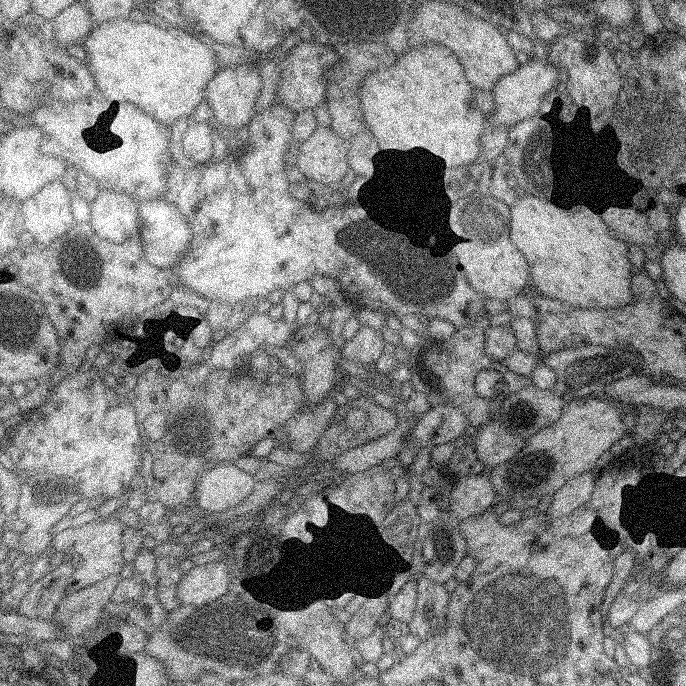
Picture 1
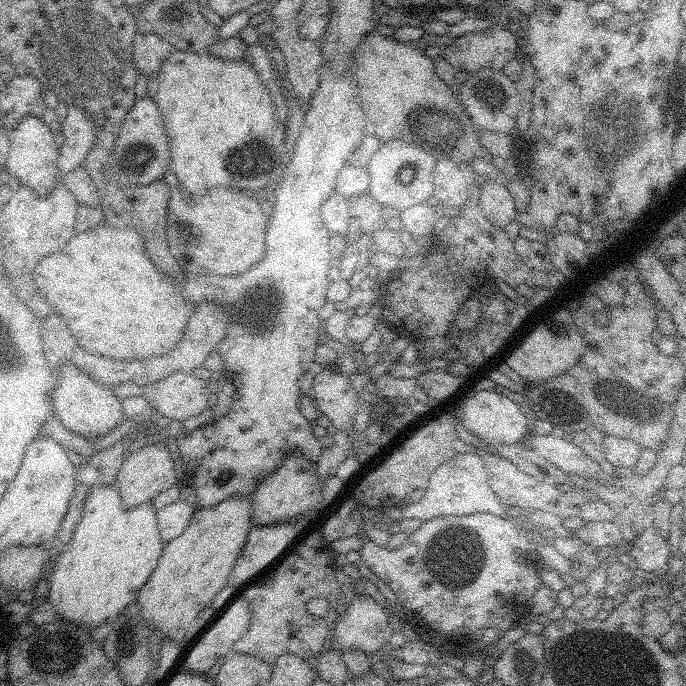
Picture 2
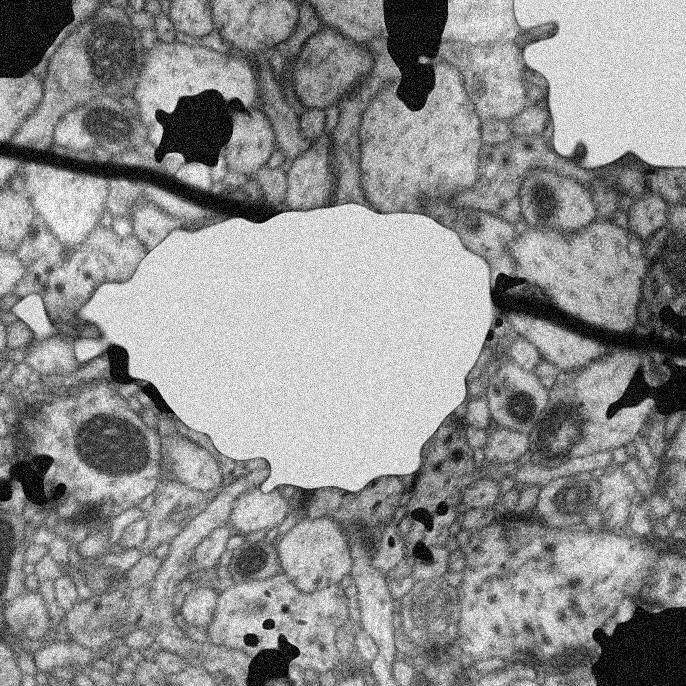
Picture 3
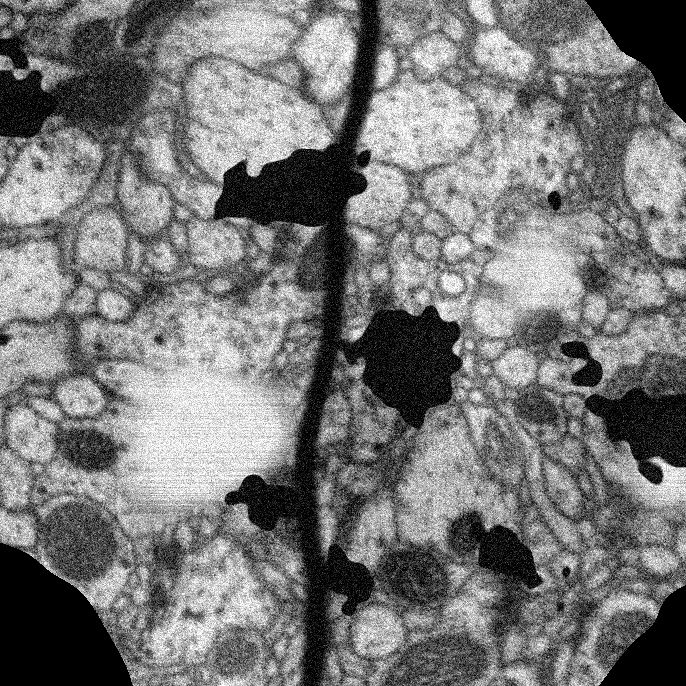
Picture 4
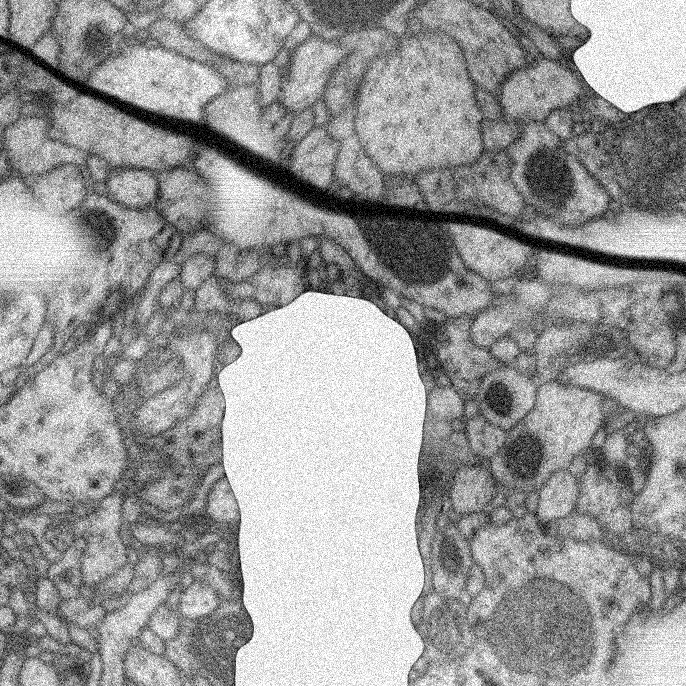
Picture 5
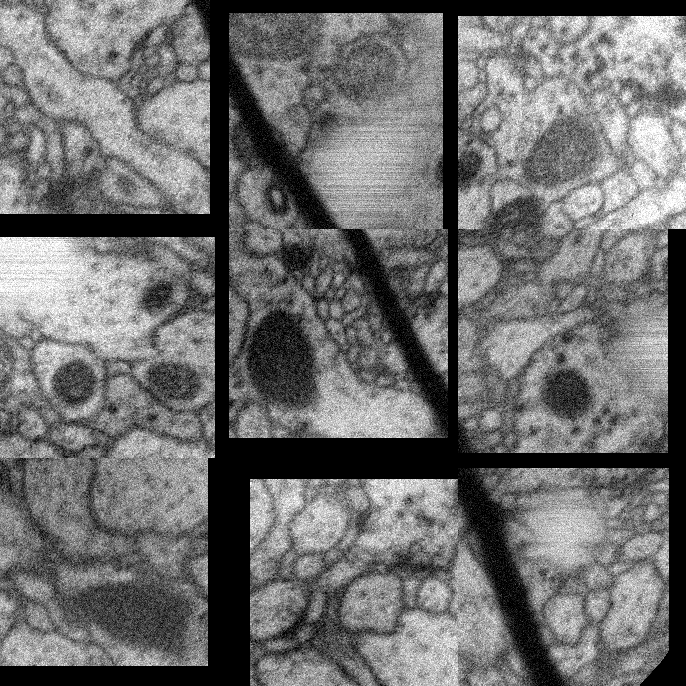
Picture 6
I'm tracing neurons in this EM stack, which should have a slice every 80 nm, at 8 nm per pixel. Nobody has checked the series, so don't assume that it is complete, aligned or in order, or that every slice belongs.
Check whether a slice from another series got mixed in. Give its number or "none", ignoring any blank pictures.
none

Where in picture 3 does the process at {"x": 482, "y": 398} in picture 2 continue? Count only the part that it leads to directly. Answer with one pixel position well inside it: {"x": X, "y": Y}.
{"x": 258, "y": 509}

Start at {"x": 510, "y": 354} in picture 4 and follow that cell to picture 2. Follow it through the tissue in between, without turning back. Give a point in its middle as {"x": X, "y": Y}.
{"x": 498, "y": 205}

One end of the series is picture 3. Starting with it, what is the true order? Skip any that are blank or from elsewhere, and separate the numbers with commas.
3, 2, 6, 5, 1, 4

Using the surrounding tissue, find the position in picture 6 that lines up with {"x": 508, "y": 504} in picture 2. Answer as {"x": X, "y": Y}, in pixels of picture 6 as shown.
{"x": 548, "y": 314}

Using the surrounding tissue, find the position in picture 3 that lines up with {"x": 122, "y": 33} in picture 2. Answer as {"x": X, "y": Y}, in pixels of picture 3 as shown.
{"x": 660, "y": 184}

